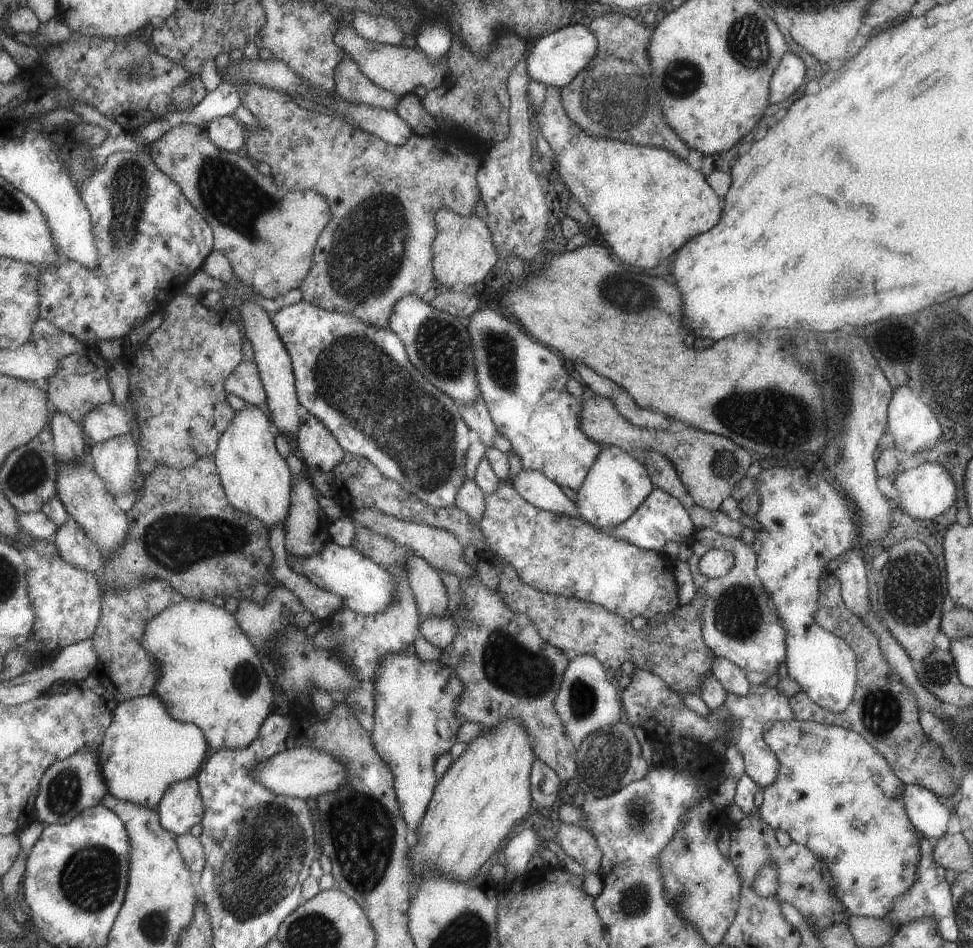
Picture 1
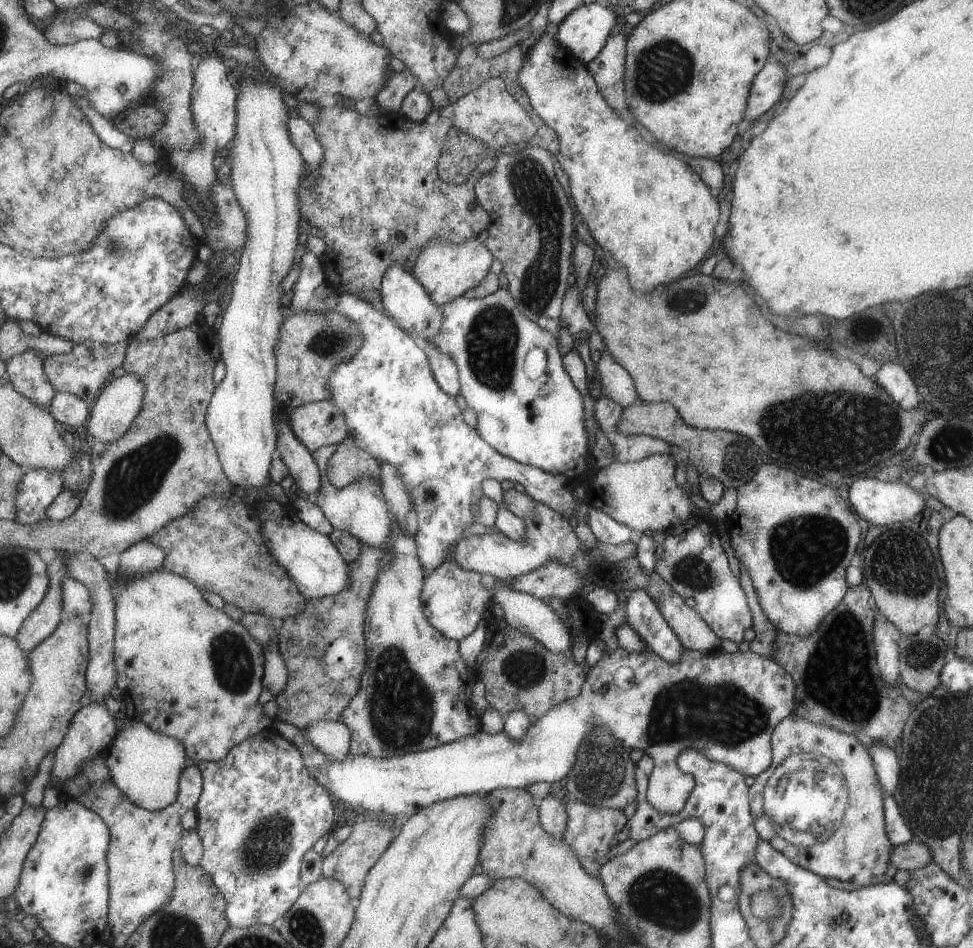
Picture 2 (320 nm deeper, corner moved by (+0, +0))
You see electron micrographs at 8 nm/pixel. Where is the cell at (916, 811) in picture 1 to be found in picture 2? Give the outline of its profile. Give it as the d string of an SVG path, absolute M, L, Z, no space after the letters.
M875 742L875 746L871 746L870 754L874 762L874 768L877 771L878 780L882 785L882 790L892 795L897 782L899 782L897 750L891 750L885 744Z

